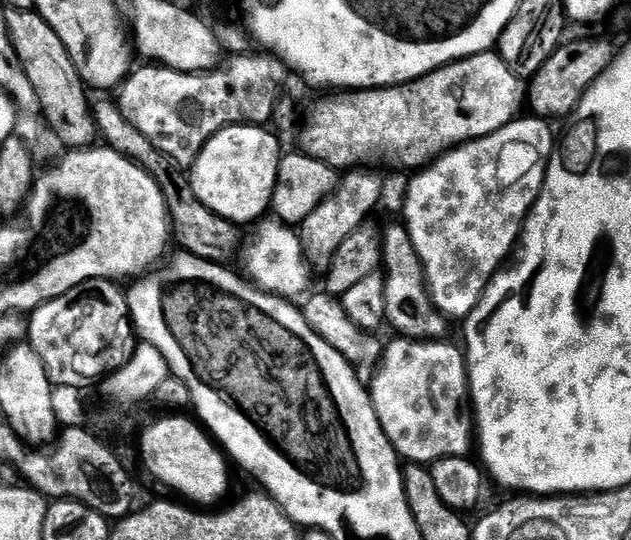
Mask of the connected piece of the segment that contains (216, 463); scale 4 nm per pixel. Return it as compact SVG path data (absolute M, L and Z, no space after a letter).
M160 418L153 426L145 428L144 435L140 438L140 450L144 453L144 462L148 465L149 472L162 485L185 494L180 495L185 499L193 498L188 499L193 503L216 502L228 490L229 463L221 447L209 437L199 421L191 422L188 418Z

